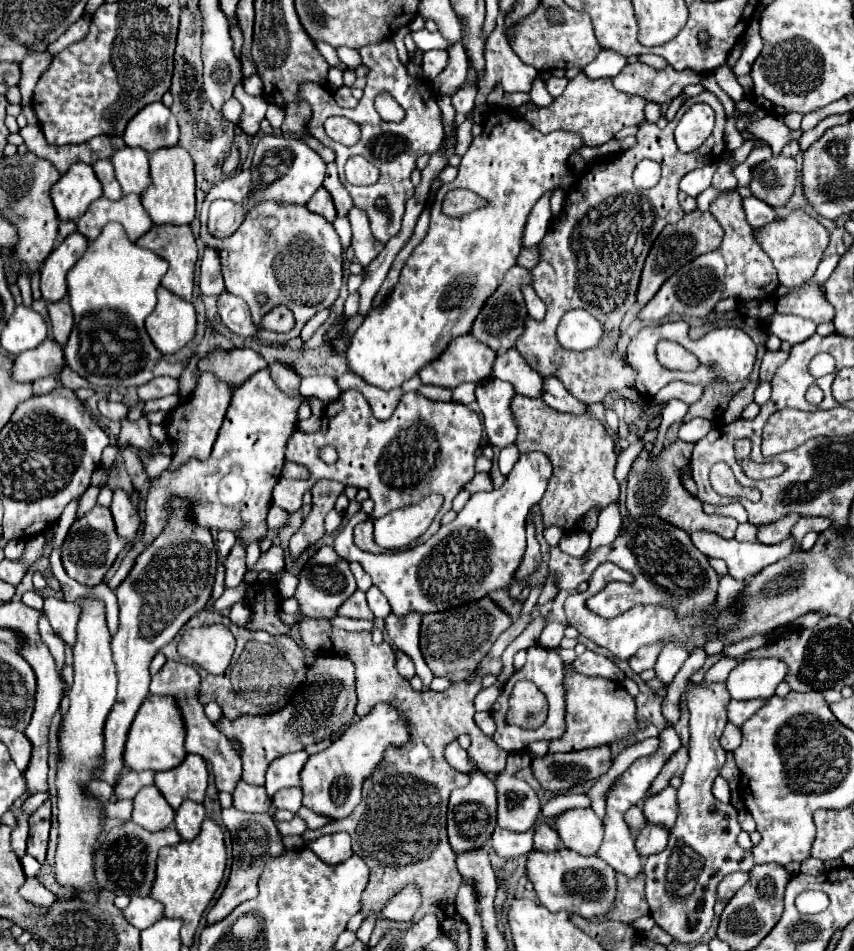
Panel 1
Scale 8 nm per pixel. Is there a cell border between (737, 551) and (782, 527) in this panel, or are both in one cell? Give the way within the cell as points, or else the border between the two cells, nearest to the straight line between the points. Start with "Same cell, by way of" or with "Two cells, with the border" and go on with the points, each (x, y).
Two cells, with the border (757, 541), (761, 544), (772, 546), (772, 544), (779, 544), (780, 542), (786, 540), (786, 538), (791, 537)

